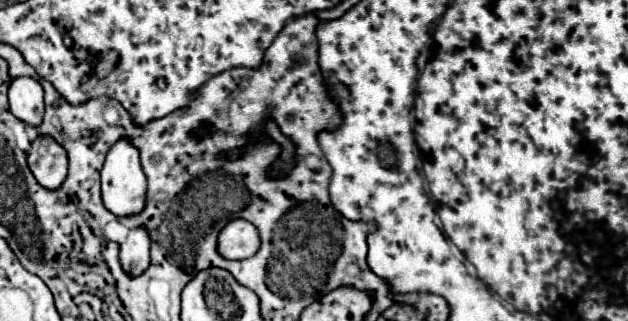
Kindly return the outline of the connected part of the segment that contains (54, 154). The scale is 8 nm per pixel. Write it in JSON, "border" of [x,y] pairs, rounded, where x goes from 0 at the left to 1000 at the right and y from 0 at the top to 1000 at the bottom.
{"border":[[[59,427],[59,445],[43,483],[43,508],[59,570],[72,589],[91,589],[107,551],[104,464],[78,427]]]}

